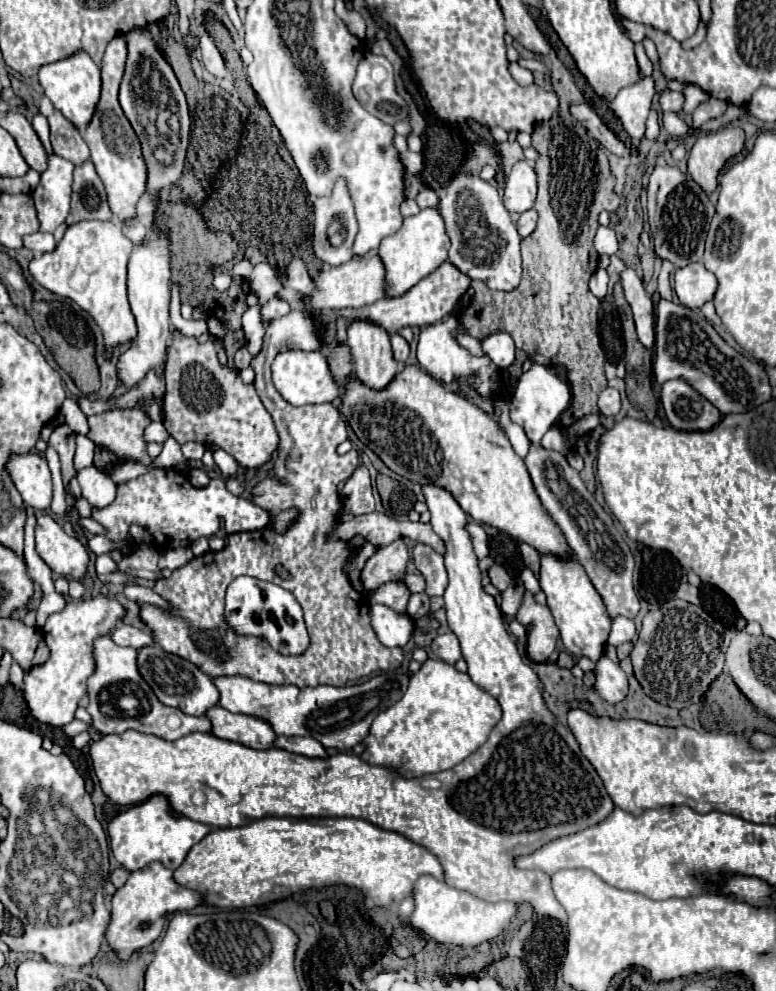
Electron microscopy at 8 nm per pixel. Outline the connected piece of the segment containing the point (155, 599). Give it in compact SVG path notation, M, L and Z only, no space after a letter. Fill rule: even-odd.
M126 584L124 596L128 600L138 602L138 604L146 602L146 604L154 604L154 606L166 606L166 602L156 592L152 592L152 588L144 588L144 586L138 586L138 584Z

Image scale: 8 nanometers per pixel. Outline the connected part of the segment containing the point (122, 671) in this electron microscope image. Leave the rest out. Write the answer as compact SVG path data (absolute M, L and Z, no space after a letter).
M108 636L94 640L94 662L96 670L88 678L88 714L92 716L92 726L100 734L122 734L132 728L144 734L154 734L164 740L178 740L192 732L210 732L210 722L206 716L186 716L178 708L164 706L150 686L142 680L137 666L137 650L114 644Z

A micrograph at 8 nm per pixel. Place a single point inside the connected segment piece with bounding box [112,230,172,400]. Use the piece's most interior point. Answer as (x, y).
(149, 268)

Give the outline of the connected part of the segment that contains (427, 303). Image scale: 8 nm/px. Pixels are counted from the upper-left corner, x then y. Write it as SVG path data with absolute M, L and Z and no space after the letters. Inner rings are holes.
M444 262L440 264L430 276L422 278L414 288L410 288L408 292L404 292L402 296L394 296L394 298L384 298L378 300L378 304L372 304L370 308L360 308L360 310L342 310L340 314L350 322L354 318L366 318L366 320L374 320L376 324L382 324L390 334L398 332L404 326L430 326L440 322L444 316L448 316L456 304L460 302L460 298L464 296L464 292L470 288L470 278L466 274L462 274L452 262Z

